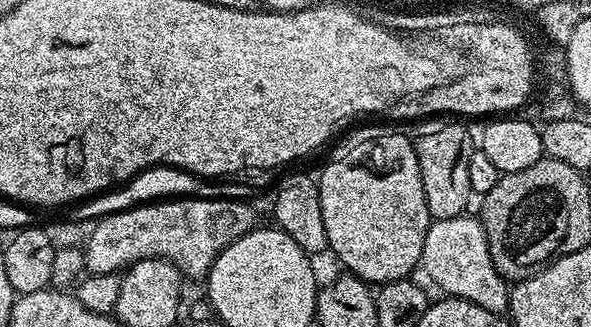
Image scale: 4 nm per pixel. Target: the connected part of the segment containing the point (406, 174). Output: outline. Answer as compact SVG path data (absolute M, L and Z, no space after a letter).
M390 131L387 135L374 135L371 139L366 139L363 143L355 145L351 151L343 153L339 159L334 159L326 168L323 169L322 175L317 176L318 188L320 189L320 209L324 213L324 233L328 233L328 247L334 255L343 263L345 270L349 274L357 275L363 279L367 285L381 285L391 283L397 279L405 279L413 276L416 268L422 262L422 250L424 249L424 237L428 233L432 222L428 213L428 201L424 197L424 181L420 177L420 165L416 161L416 153L411 136L401 135L398 131Z

